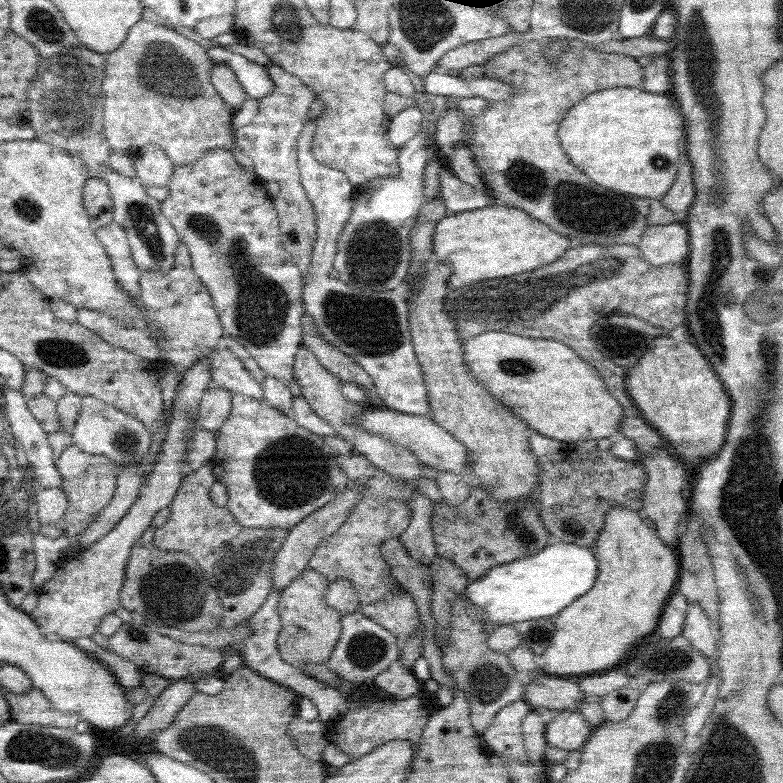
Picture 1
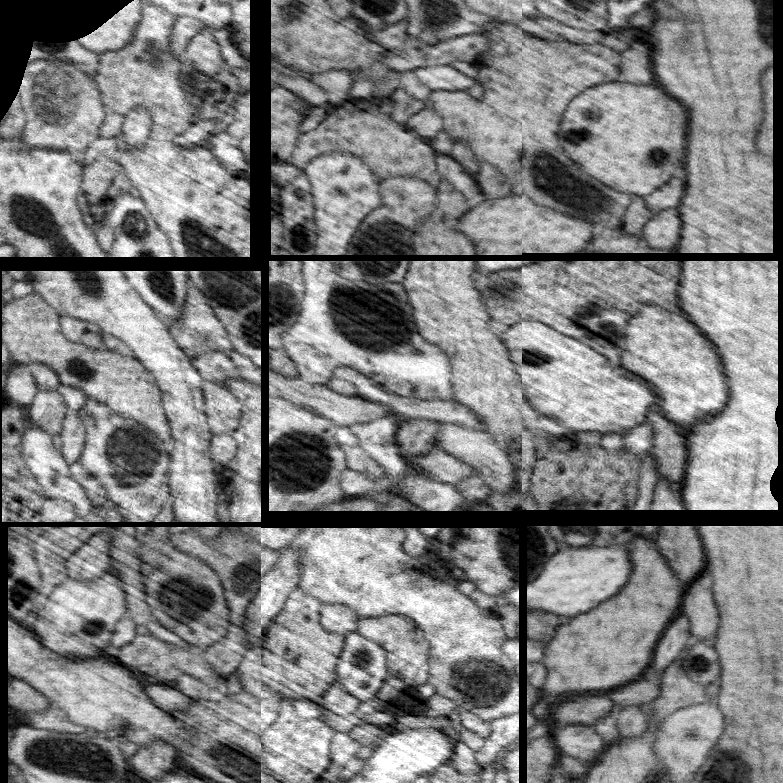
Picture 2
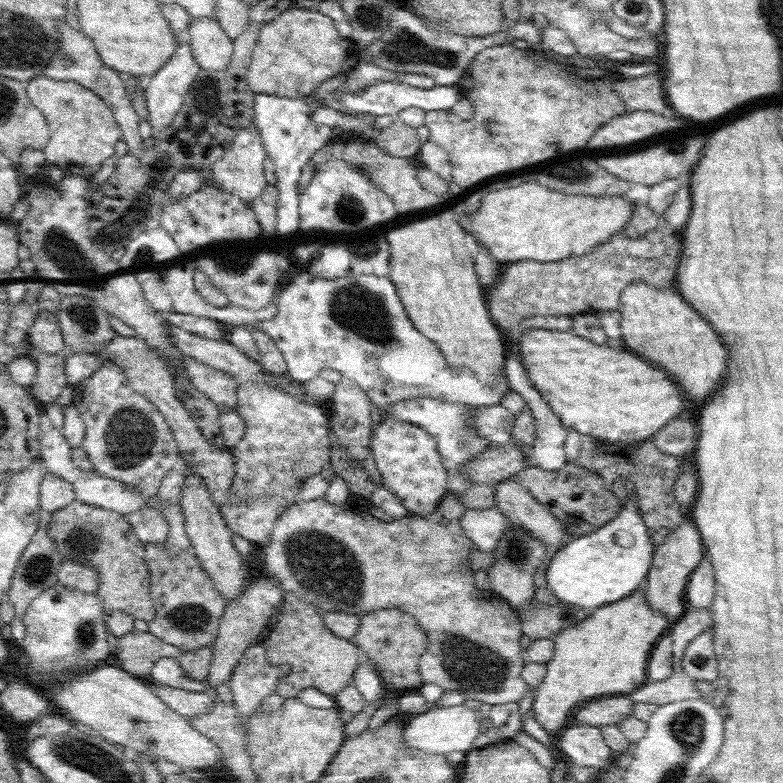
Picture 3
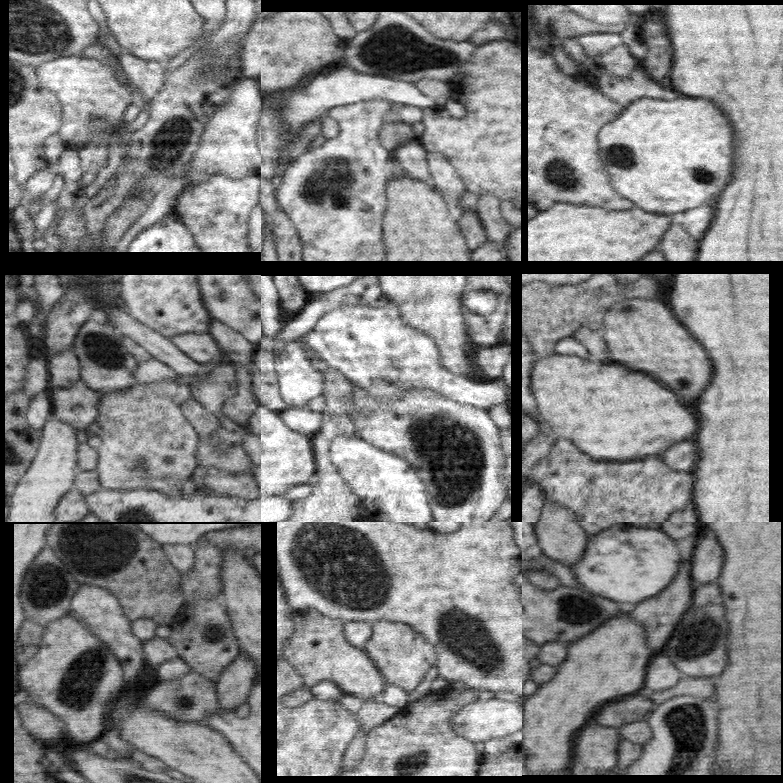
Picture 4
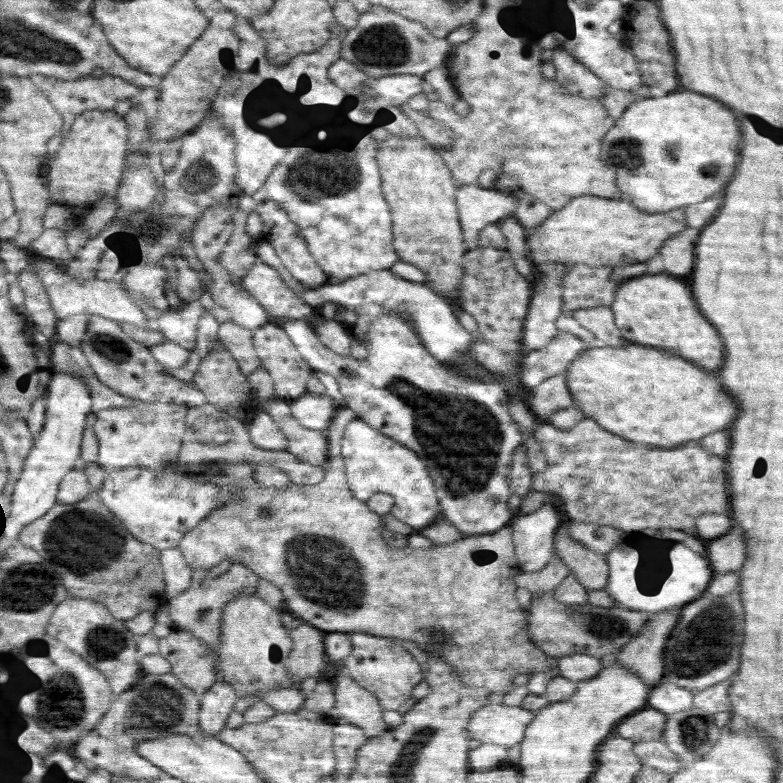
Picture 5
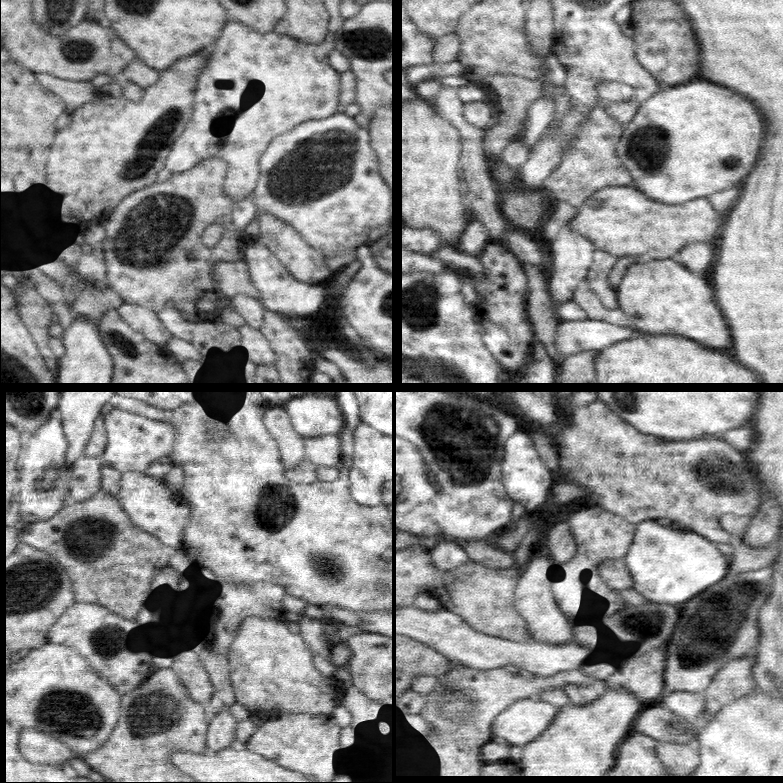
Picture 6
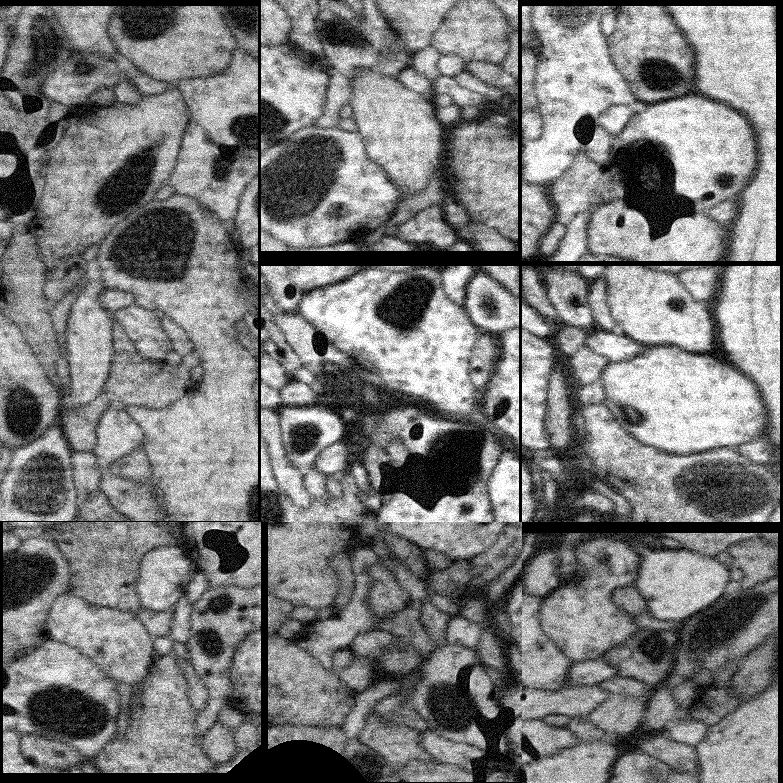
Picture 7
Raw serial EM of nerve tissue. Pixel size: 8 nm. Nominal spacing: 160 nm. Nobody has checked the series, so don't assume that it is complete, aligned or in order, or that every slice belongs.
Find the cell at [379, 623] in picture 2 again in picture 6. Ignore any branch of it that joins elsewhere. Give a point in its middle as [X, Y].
[387, 669]

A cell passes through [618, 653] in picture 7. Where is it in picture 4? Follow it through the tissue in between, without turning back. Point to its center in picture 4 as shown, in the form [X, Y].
[566, 614]

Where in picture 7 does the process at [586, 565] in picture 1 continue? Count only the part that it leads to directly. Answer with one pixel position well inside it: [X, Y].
[677, 584]

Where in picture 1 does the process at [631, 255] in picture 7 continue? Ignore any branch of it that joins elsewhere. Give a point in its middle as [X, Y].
[491, 242]

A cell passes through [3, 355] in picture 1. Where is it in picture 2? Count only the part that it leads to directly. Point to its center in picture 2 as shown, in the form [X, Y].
[22, 387]

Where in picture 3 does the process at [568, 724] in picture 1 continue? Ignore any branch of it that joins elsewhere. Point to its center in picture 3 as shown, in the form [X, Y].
[583, 745]

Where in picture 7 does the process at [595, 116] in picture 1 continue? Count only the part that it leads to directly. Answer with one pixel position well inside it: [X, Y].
[682, 156]

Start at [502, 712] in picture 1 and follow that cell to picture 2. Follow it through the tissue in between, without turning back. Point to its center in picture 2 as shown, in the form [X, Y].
[505, 730]

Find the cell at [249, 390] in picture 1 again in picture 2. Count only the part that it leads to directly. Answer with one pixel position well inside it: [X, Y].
[216, 369]

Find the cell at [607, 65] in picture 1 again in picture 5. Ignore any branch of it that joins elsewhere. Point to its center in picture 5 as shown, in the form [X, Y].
[521, 125]

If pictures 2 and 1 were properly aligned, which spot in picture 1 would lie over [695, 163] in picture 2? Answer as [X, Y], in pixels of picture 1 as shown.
[706, 171]

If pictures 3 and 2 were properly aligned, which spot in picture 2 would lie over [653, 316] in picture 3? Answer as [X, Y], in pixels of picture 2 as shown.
[650, 317]

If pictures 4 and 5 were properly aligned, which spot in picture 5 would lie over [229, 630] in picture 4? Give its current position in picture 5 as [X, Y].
[215, 629]

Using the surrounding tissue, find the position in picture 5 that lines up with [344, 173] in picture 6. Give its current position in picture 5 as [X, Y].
[343, 182]

